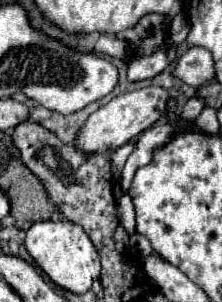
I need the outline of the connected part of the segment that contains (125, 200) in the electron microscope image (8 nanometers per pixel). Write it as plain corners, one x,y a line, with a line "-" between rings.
121,193
119,201
117,201
117,215
119,215
119,221
125,227
125,231
129,235
135,233
135,211
133,211
131,197
127,193

